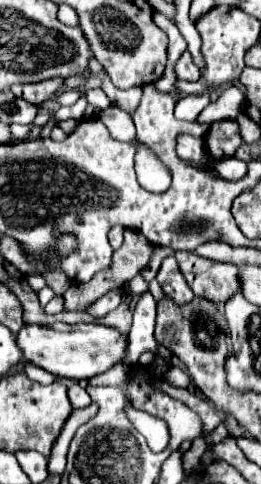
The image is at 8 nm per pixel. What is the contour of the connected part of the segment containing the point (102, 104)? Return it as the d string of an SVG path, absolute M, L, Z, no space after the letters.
M95 89L95 91L87 93L87 103L89 103L89 105L95 105L95 107L99 107L101 111L103 111L103 109L107 109L107 107L111 107L111 101L109 101L109 97L107 97L103 91L99 91L99 89Z

